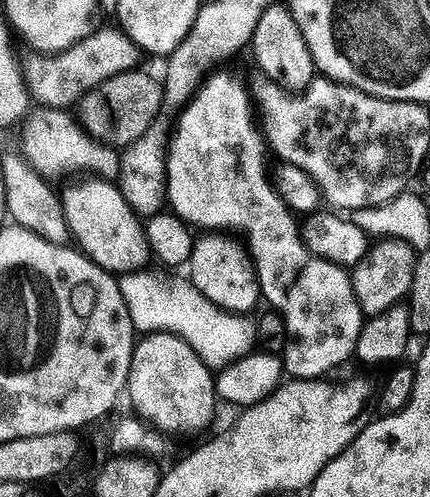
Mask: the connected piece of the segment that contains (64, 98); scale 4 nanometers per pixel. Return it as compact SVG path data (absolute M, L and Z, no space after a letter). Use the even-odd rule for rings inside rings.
M96 27L88 37L73 43L67 49L60 50L59 53L35 51L30 55L32 57L27 62L24 60L21 65L24 78L49 77L49 82L43 87L42 104L53 109L61 109L74 106L80 97L90 89L96 89L105 79L136 68L140 64L141 50L133 43L133 39L123 34L122 29Z

